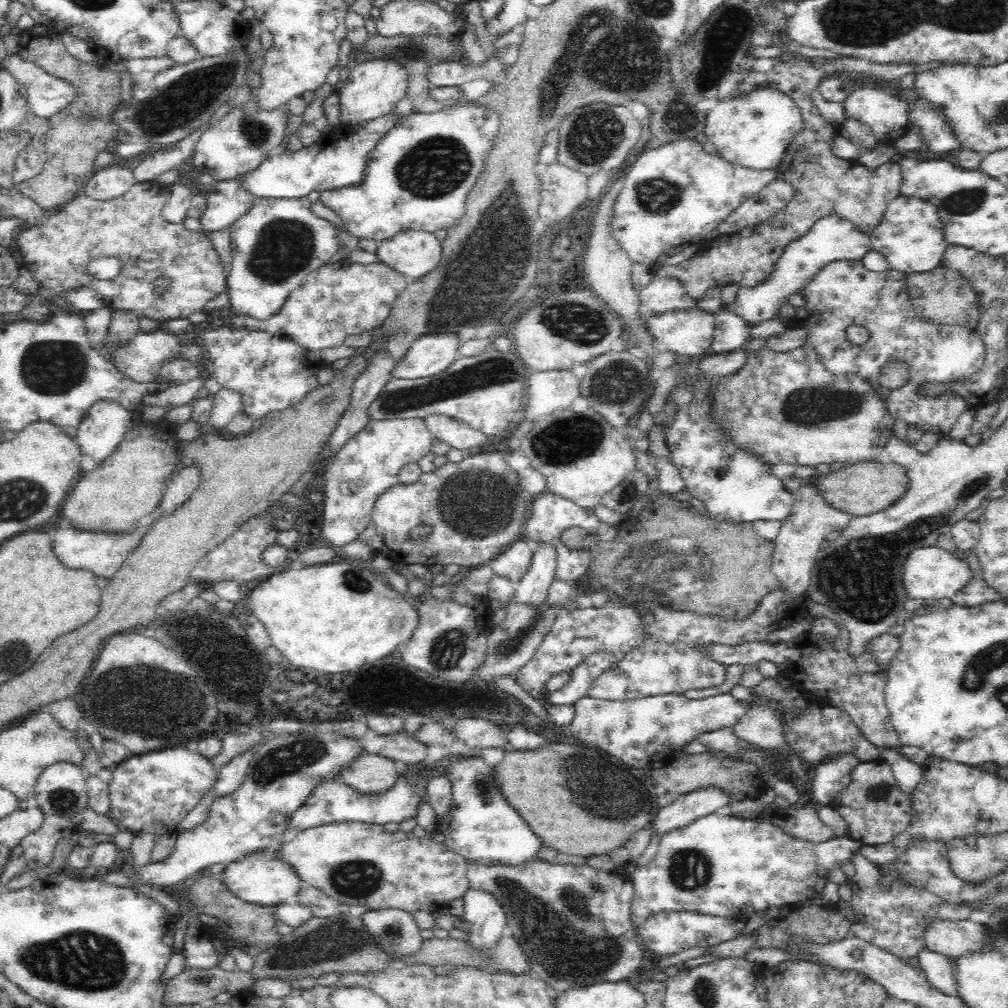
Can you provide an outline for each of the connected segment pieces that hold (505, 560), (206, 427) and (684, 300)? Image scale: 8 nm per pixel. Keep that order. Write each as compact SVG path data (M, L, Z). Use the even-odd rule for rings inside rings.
M521 537L514 541L505 551L490 561L494 574L504 576L518 582L528 572L532 562L533 545Z
M221 389L217 394L210 396L212 407L208 420L199 427L199 431L212 432L222 430L238 411L241 411L240 395L226 389Z
M653 278L646 288L639 290L639 297L652 317L664 313L687 313L697 306L685 295L675 278Z

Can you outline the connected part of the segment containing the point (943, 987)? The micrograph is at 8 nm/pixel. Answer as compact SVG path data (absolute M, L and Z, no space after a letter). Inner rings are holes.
M926 950L920 953L918 960L925 971L925 979L934 988L941 990L946 995L956 994L955 968L951 959L943 954Z

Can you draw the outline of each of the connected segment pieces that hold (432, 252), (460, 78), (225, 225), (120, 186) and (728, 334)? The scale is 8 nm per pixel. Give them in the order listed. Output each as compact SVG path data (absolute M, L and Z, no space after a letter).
M406 229L382 241L376 250L377 257L386 265L400 271L414 284L432 272L442 258L442 240L433 231Z
M490 57L490 60L484 65L472 64L467 60L438 62L428 70L429 88L461 87L473 80L493 80L494 73L501 69L500 61L494 57Z
M244 173L214 182L211 188L208 208L199 218L201 230L207 233L230 229L256 202L257 196L244 189Z
M112 164L91 175L80 192L92 200L108 202L126 194L134 183L136 177L132 169Z
M720 310L714 316L715 332L711 352L727 354L743 349L750 340L750 324L727 310Z

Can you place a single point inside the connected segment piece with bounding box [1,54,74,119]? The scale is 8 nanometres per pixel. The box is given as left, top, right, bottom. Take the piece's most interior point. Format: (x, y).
(46, 95)

